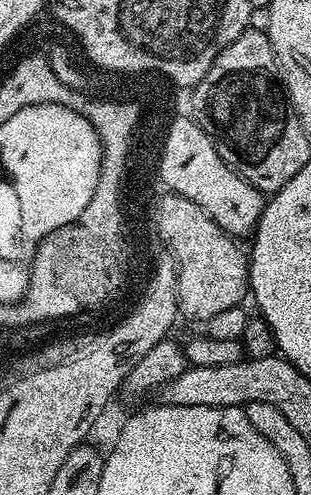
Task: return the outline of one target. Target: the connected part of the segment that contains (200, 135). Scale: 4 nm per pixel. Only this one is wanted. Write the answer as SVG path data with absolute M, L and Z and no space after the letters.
M190 115L179 116L167 125L167 134L164 138L163 152L160 154L157 175L163 179L163 184L168 193L189 198L221 230L225 230L236 238L254 233L259 225L265 203L264 193L257 189L245 178L241 178L217 154L215 143L205 134L205 130Z

